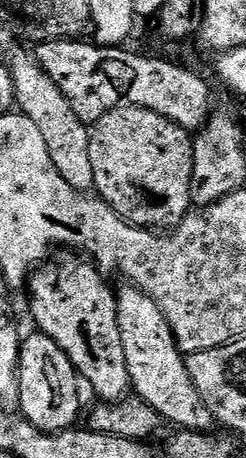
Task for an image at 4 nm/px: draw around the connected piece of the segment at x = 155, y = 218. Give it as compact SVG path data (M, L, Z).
M119 106L102 120L91 123L90 164L94 167L95 193L118 217L125 218L132 226L157 232L171 231L190 211L192 205L192 173L194 172L194 141L189 131L183 130L174 120L150 112L150 108Z

